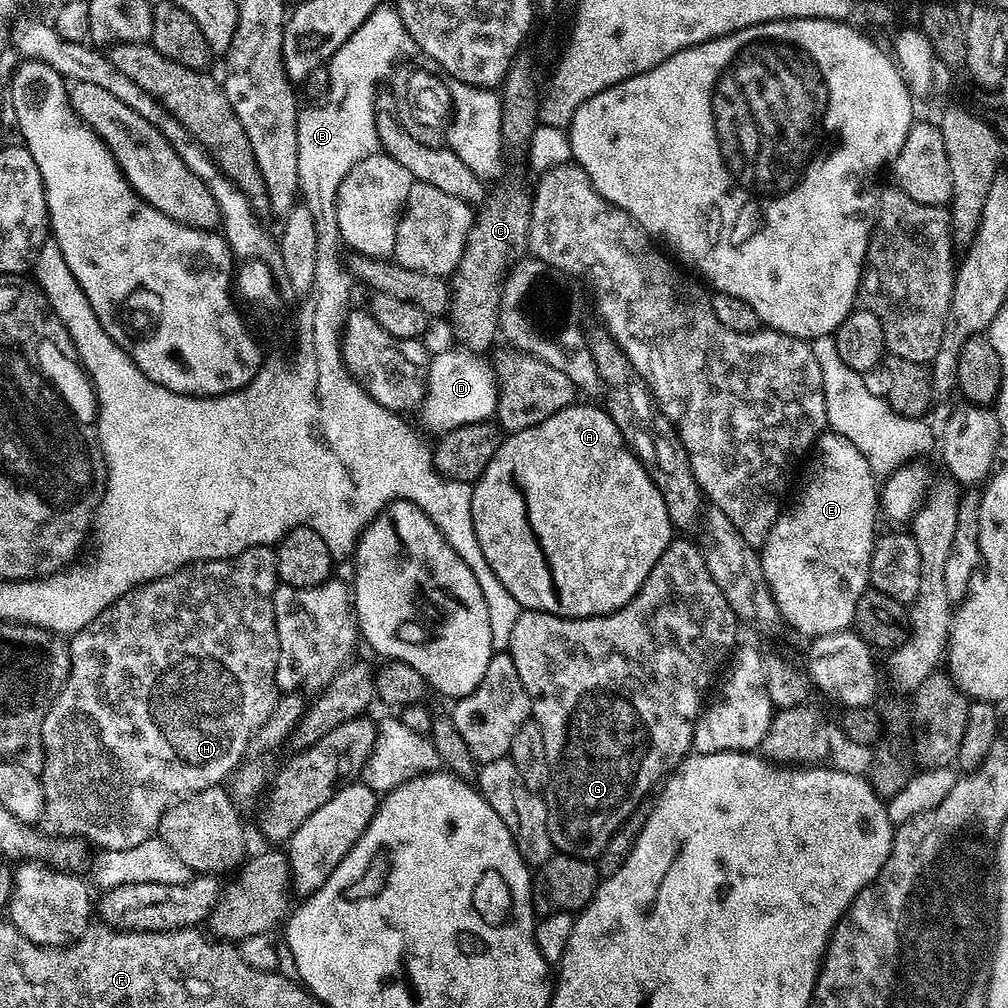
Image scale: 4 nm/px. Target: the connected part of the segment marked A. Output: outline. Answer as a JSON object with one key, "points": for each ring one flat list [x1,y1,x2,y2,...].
{"points":[[574,402,569,408,558,410,550,418,538,422,538,426,530,426,521,432,505,435,498,454,490,458,486,470,480,475,479,480,475,481,472,489,474,534,478,538,478,546,482,546,482,554,486,554,486,562,490,562,502,586,510,590,510,594,518,601,521,609,552,612,556,616,570,618,605,616,629,604,646,582,650,570,654,570,654,566,660,561,660,555,667,550,674,539,674,527,664,496,652,481,652,475,644,468,644,463,624,443,624,435,620,433,618,426,603,407,595,408,592,404,580,403]]}

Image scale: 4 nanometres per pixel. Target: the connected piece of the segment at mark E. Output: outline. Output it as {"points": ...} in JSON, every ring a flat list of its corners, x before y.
{"points":[[831,430,825,431,814,445,816,457,812,473,792,505,777,516,763,548,759,549,762,570,776,600,783,621,797,628,807,638,842,632,853,627,855,606,864,591,870,587,872,549,877,539,878,480,866,458,846,437]]}

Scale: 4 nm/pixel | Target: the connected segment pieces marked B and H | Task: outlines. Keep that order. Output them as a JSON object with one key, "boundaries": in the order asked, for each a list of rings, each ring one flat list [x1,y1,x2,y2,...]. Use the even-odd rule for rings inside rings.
{"boundaries":[[[392,6,376,8,328,61,328,101,321,108,305,107,299,113,299,195,312,209,317,222,323,222,327,216,329,219,342,178,346,178,358,162,381,151,378,130,374,126,379,84,384,79,387,81,397,67,395,64,406,59,411,52,414,52,412,35,406,30,400,13]],[[249,548,242,554,231,556,225,560,199,560,196,564,189,564,168,576,159,576,157,580,151,580,145,584,137,584,135,588,124,596,120,596,108,607,102,610,102,614,98,614,98,618,94,618,94,622,90,622,90,626,86,626,70,640,70,667,68,677,65,680,64,690,56,695,56,701,50,706,50,710,44,719,42,726,42,738,44,739,44,770,42,773,42,783,45,793,52,794,52,791,60,792,60,796,49,795,44,802,43,823,48,823,53,833,56,834,82,834,83,839,89,845,97,844,95,847,100,850,126,850,130,846,138,846,142,842,153,839,154,833,159,829,160,820,164,817,164,811,175,804,177,800,191,796,193,792,201,792,209,786,219,785,221,782,227,781,229,777,237,770,238,765,245,759,244,751,248,748,248,743,252,744,256,733,264,722,271,716,278,697,278,689,276,686,276,663,278,662,278,654,280,653,280,643,278,642,278,630,276,629,276,615,272,609,272,596,276,593,278,587,277,577,277,553,270,549,267,552,252,552]]]}

